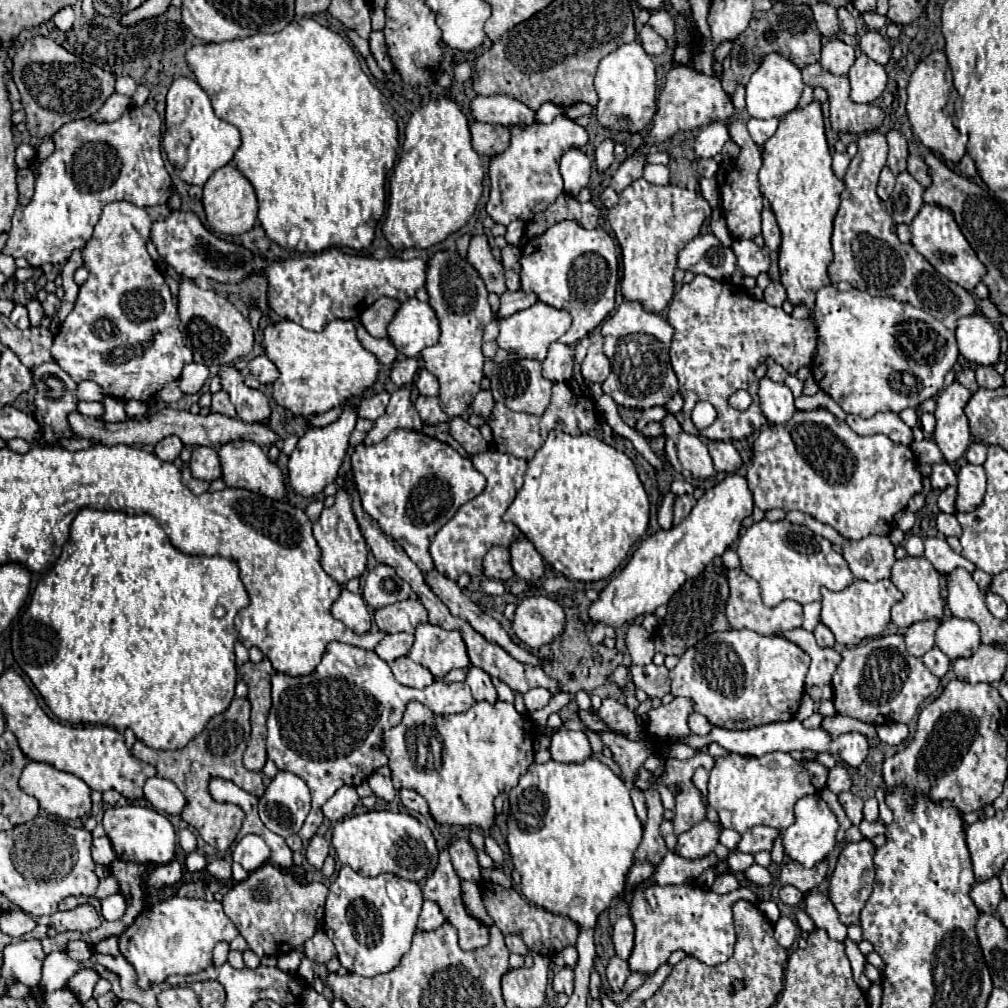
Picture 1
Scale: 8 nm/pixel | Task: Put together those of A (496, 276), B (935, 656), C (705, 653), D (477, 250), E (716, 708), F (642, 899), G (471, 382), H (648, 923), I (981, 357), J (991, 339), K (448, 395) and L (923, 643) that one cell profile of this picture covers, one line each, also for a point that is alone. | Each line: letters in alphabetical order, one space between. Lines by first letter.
A D
B
C E
F H
G K
I J
L

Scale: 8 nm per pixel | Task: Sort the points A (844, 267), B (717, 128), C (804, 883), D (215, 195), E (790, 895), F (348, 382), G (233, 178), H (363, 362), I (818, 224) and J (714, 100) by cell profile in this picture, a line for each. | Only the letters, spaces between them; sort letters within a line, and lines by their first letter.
A
B
C
D G
E
F H
I
J

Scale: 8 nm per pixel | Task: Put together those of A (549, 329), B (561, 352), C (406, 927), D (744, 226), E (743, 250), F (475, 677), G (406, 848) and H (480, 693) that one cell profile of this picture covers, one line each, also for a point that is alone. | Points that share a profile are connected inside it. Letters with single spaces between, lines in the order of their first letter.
A
B
C
D
E
F H
G

